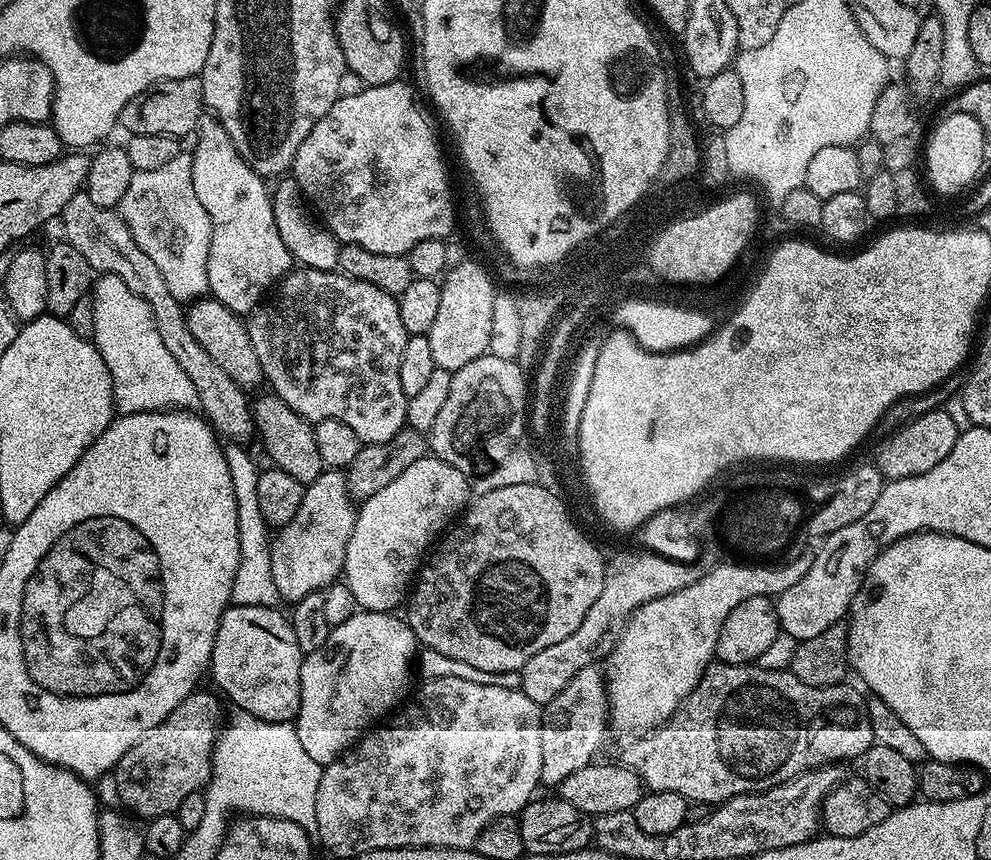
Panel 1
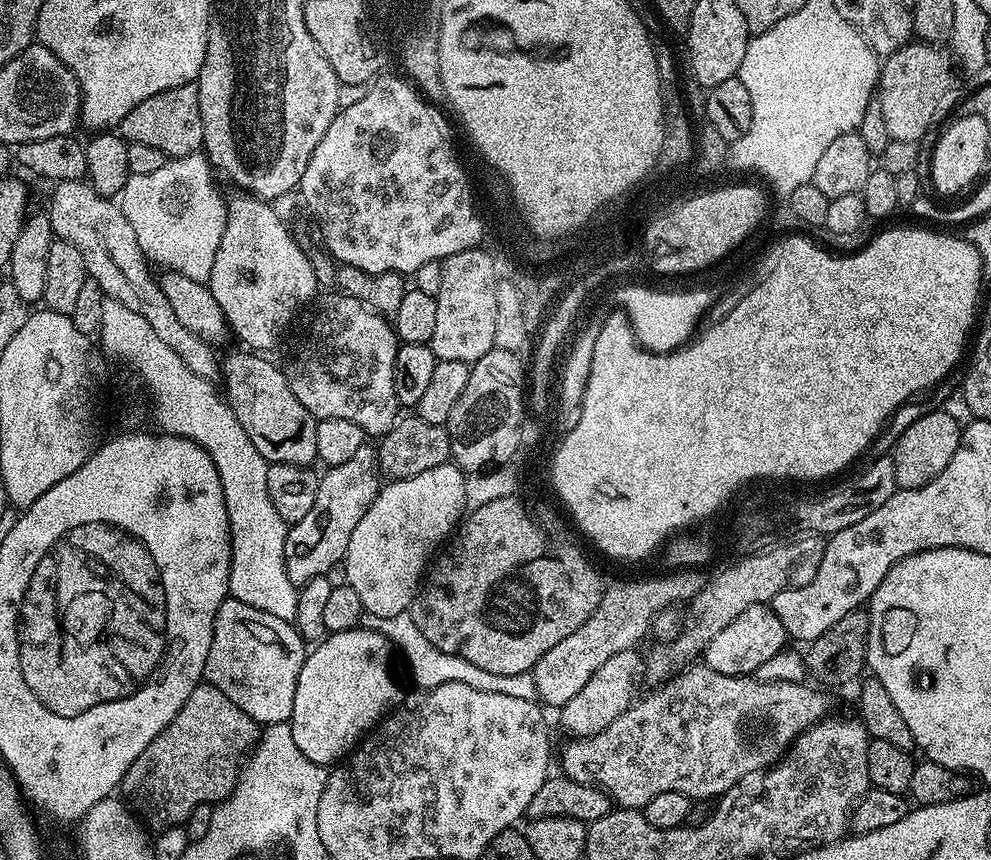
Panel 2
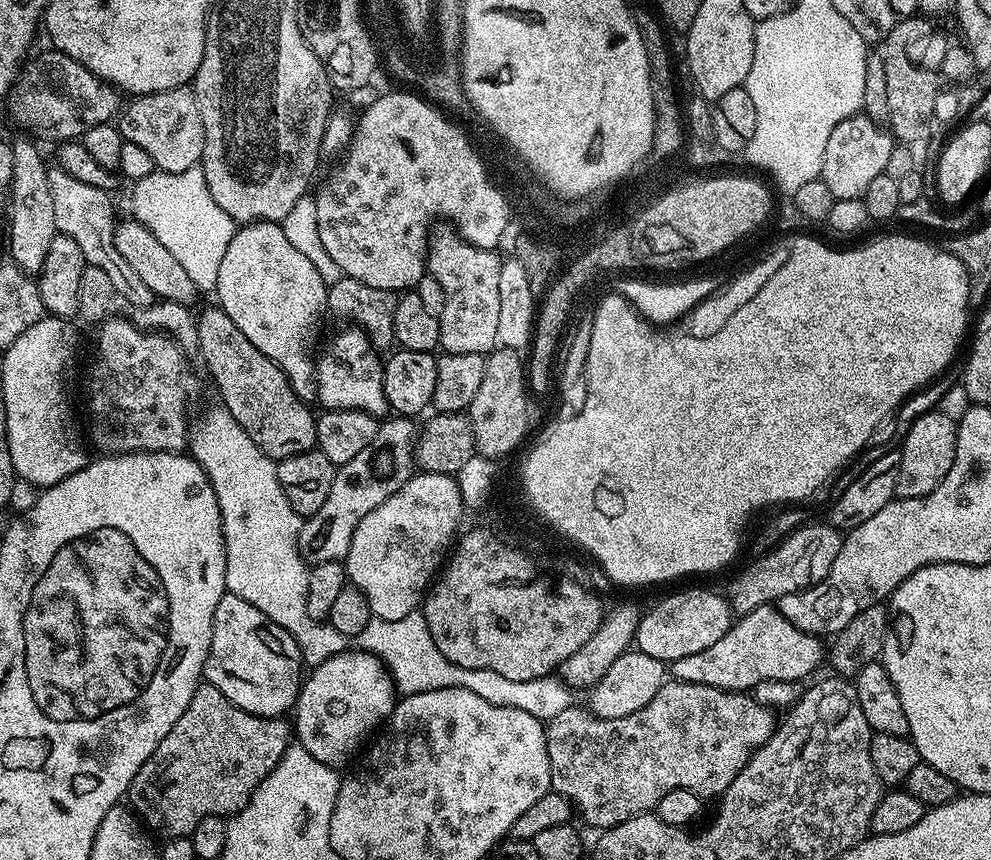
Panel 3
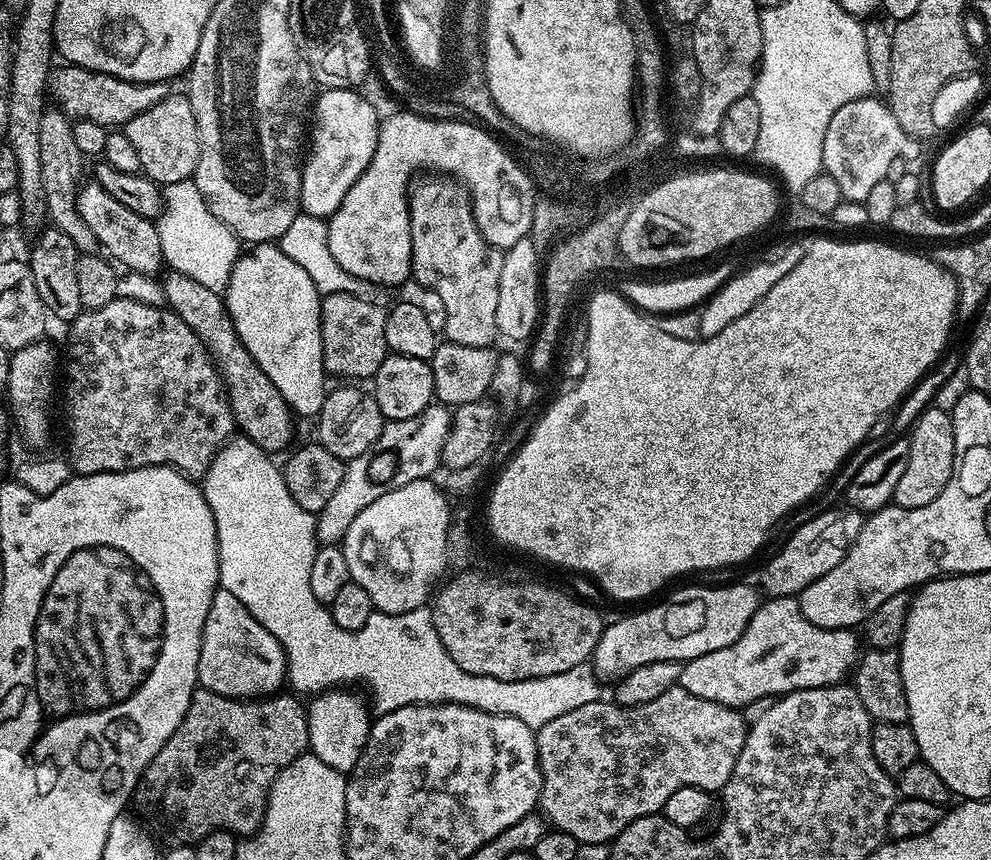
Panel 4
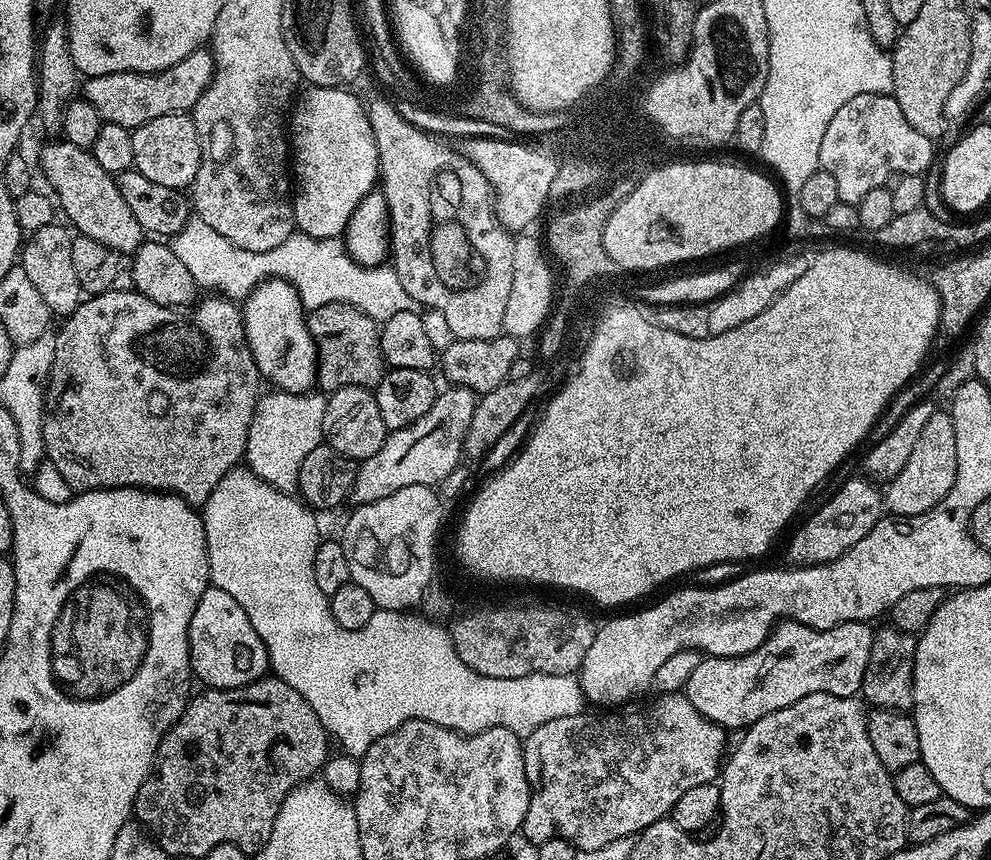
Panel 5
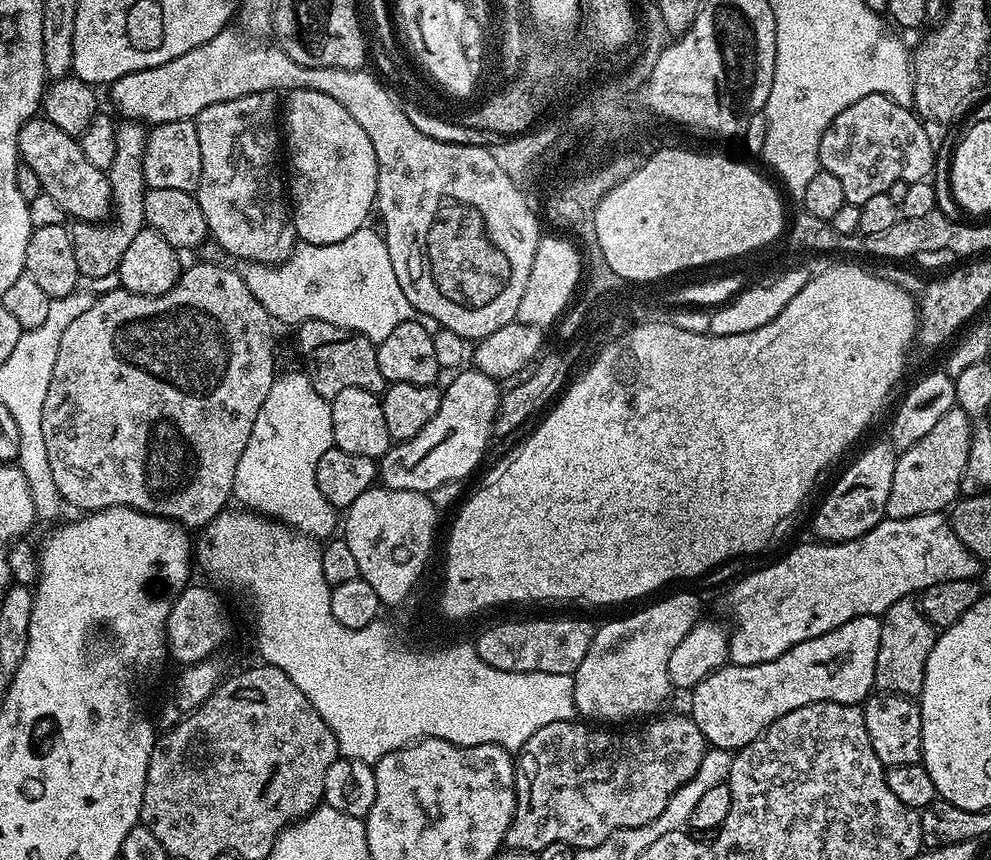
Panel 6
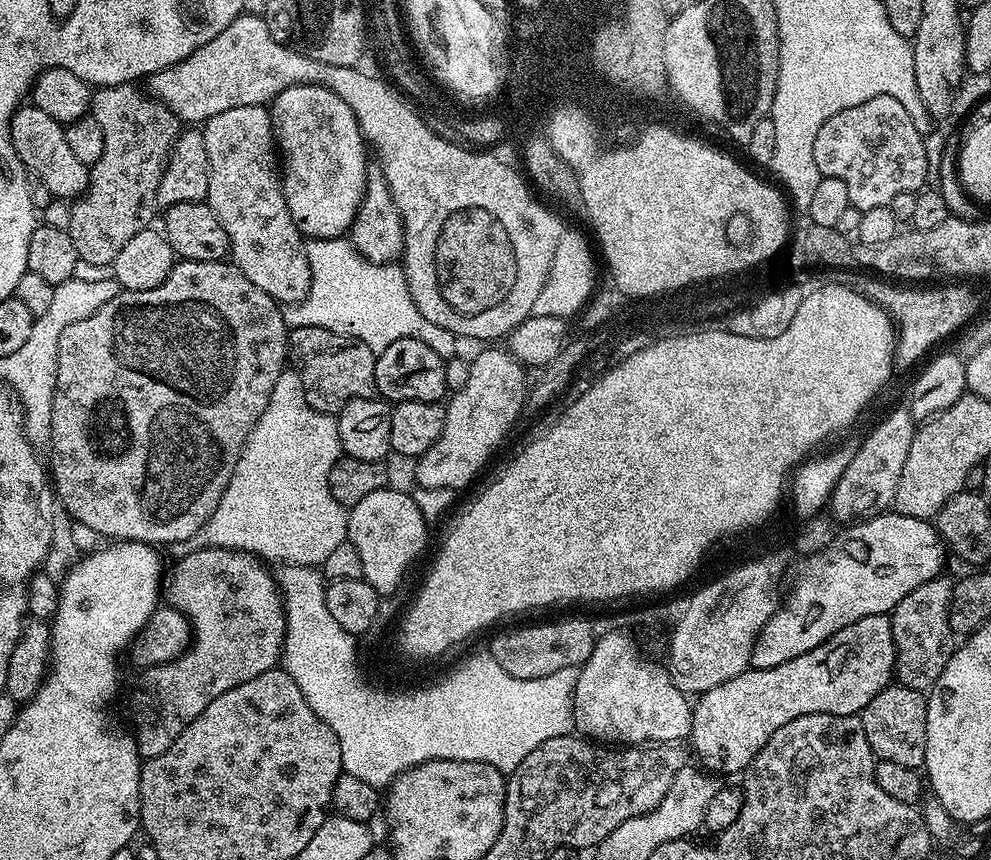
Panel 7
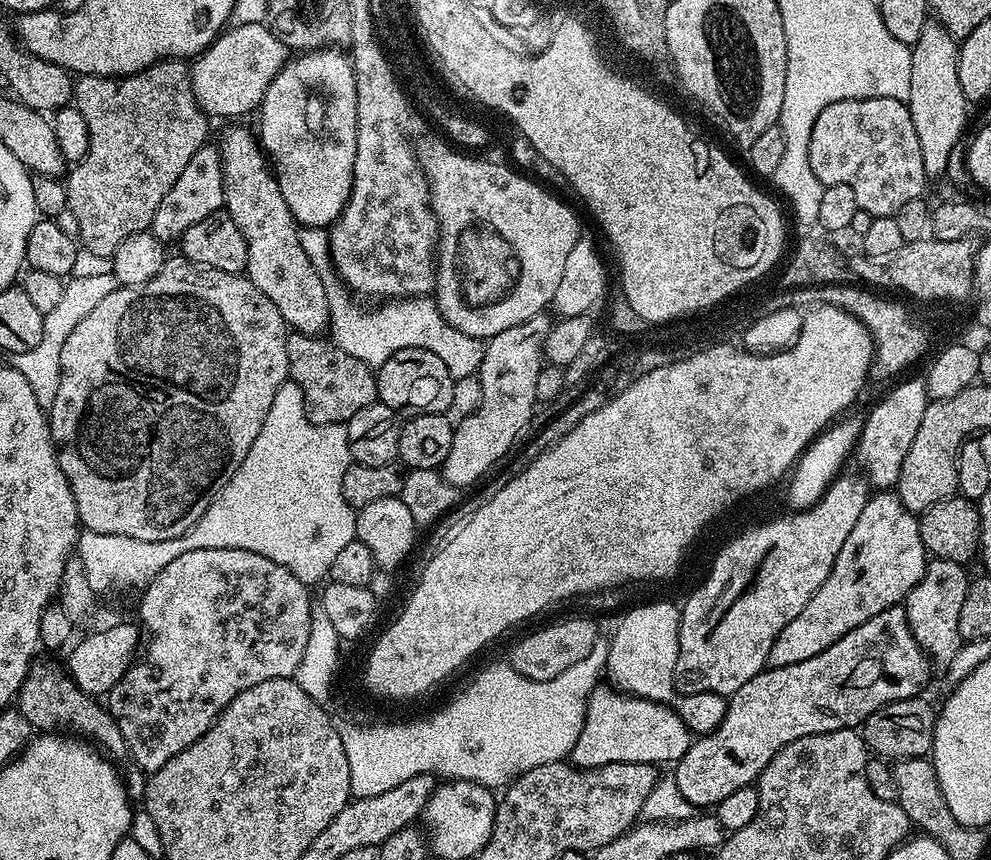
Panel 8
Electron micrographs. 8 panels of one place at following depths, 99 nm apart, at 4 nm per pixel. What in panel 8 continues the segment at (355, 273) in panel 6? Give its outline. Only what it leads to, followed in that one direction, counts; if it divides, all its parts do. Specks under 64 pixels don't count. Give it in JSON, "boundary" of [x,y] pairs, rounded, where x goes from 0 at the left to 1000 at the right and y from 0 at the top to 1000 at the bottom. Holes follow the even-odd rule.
{"boundary":[[[315,265],[315,279],[309,287],[313,305],[321,314],[327,326],[327,334],[331,337],[331,381],[340,405],[349,407],[349,412],[361,416],[376,430],[382,430],[390,416],[402,412],[402,407],[425,405],[434,407],[434,412],[442,412],[442,416],[450,421],[450,430],[454,430],[458,440],[480,437],[483,434],[488,415],[488,400],[474,388],[466,388],[466,384],[458,384],[458,379],[454,379],[454,374],[446,370],[435,348],[396,347],[384,352],[387,353],[384,358],[375,358],[370,363],[358,353],[360,350],[336,313],[331,292],[331,270]]]}

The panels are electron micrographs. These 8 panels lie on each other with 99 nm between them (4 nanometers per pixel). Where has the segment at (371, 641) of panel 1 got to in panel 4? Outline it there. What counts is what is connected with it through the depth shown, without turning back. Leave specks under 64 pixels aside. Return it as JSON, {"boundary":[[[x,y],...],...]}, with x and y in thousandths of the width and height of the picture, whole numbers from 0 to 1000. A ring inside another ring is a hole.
{"boundary":[[[344,798],[314,810],[311,826],[311,867],[314,878],[325,881],[329,891],[351,900],[361,886],[371,865],[371,852],[375,850],[376,838],[371,837],[372,820],[359,802]]]}

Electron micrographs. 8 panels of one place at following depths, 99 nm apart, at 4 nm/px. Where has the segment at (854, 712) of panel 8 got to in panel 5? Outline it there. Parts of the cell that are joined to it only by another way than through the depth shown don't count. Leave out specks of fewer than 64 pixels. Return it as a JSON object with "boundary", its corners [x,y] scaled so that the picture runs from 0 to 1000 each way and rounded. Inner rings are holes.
{"boundary":[[[791,719],[765,752],[753,760],[711,762],[688,805],[700,826],[716,840],[732,849],[751,849],[765,835],[781,830],[781,826],[801,821],[813,807],[864,809],[870,798],[870,784],[874,784],[874,770],[878,770],[881,738],[881,731],[866,721],[825,733]]]}

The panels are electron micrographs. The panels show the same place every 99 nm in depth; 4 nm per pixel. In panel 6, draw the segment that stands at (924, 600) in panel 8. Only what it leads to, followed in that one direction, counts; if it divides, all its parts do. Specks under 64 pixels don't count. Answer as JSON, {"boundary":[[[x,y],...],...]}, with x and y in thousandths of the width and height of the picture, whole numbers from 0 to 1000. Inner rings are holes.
{"boundary":[[[923,697],[902,700],[898,709],[888,717],[886,770],[882,774],[882,797],[888,805],[901,805],[907,809],[927,810],[934,784],[934,765],[942,756],[947,735],[933,719]]]}

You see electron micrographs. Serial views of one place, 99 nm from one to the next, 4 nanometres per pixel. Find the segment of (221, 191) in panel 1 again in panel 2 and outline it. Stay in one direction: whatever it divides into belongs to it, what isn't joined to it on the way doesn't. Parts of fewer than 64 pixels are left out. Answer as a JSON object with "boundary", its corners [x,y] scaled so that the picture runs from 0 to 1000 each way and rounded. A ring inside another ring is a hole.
{"boundary":[[[238,226],[229,240],[230,262],[208,329],[228,365],[233,390],[239,391],[247,406],[270,407],[266,405],[276,403],[295,371],[320,348],[315,298],[307,294],[306,286],[295,276],[271,234]]]}

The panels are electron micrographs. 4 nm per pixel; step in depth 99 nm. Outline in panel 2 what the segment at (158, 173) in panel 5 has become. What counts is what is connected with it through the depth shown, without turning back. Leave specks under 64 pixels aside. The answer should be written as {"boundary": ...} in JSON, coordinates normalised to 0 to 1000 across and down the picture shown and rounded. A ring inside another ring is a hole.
{"boundary":[[[197,97],[176,100],[151,114],[141,116],[127,137],[119,145],[120,157],[130,167],[144,165],[146,170],[156,170],[165,177],[166,183],[190,181],[203,176],[206,165],[206,143],[204,128],[200,123],[200,101]]]}

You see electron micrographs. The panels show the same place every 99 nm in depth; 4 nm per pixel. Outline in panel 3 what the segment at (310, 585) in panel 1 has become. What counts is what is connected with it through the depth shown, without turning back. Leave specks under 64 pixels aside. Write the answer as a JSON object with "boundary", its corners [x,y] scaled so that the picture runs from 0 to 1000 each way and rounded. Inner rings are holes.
{"boundary":[[[392,486],[380,497],[375,520],[364,523],[353,537],[342,541],[329,584],[303,610],[303,647],[308,656],[346,652],[353,640],[357,616],[373,593],[385,588],[418,551],[418,517],[422,498],[412,486]],[[382,521],[396,521],[396,531],[383,531]]]}

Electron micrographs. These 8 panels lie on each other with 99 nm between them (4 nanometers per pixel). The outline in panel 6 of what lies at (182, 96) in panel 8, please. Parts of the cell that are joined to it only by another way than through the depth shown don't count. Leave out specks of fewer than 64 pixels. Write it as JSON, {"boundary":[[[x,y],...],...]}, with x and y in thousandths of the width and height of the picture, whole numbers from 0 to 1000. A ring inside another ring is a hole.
{"boundary":[[[125,140],[117,145],[117,159],[119,174],[115,178],[112,195],[108,199],[109,210],[113,217],[113,251],[116,253],[100,260],[77,258],[71,265],[75,281],[75,301],[79,303],[79,314],[86,327],[105,326],[112,316],[113,320],[120,317],[123,295],[127,295],[127,286],[131,286],[135,272],[141,270],[142,257],[145,253],[147,215],[143,184],[149,153],[144,143]]]}

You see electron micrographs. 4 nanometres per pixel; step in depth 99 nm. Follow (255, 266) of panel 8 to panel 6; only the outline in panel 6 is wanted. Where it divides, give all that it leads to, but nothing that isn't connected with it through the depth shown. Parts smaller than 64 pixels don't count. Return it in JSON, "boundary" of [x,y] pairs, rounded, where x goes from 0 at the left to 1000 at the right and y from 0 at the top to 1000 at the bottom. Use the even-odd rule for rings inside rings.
{"boundary":[[[261,107],[258,112],[245,112],[236,114],[230,119],[208,123],[198,134],[198,150],[200,151],[200,170],[204,170],[204,207],[202,214],[196,224],[200,238],[204,242],[204,249],[207,250],[208,263],[212,271],[213,278],[218,278],[218,284],[226,293],[231,293],[234,298],[239,298],[242,305],[252,307],[284,307],[290,302],[295,290],[301,283],[299,264],[295,262],[295,248],[293,245],[292,234],[289,231],[289,214],[285,208],[285,200],[279,197],[279,176],[285,172],[285,153],[281,148],[281,121],[279,126],[280,113],[277,110]]]}

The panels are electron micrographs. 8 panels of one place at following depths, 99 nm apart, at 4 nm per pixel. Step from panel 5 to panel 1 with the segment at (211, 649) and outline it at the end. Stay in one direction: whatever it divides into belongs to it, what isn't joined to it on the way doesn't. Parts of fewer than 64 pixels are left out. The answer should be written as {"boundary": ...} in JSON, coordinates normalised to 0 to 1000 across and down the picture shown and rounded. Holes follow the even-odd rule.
{"boundary":[[[247,702],[231,705],[220,723],[212,786],[214,781],[217,799],[227,810],[230,808],[241,827],[290,842],[298,838],[303,824],[303,780],[308,759],[303,757],[301,742],[297,742],[294,720],[281,708]]]}

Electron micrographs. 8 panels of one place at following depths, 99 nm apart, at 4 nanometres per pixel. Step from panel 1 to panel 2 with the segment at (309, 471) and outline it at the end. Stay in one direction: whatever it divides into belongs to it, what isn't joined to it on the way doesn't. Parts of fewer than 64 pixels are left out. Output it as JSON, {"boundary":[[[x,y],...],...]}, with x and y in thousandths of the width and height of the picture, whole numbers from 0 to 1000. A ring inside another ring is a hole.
{"boundary":[[[254,407],[234,409],[224,419],[224,456],[228,462],[232,477],[236,477],[236,486],[244,491],[244,500],[256,514],[256,523],[264,528],[271,540],[292,540],[310,544],[320,538],[321,523],[319,506],[319,485],[297,463],[297,453],[293,453],[288,429],[269,419],[269,413],[259,412]]]}

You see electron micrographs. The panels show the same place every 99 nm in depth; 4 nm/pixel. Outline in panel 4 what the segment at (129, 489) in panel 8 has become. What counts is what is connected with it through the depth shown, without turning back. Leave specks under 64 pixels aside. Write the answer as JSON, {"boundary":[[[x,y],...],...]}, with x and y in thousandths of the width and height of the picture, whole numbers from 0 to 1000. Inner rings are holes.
{"boundary":[[[118,347],[107,351],[107,356],[99,356],[82,362],[76,372],[72,373],[69,386],[69,448],[65,451],[65,479],[69,483],[69,527],[67,534],[74,550],[86,553],[100,549],[122,549],[132,544],[147,542],[172,542],[186,550],[191,556],[205,555],[210,548],[212,537],[222,526],[222,522],[234,510],[239,501],[238,487],[234,485],[234,470],[230,466],[230,455],[226,451],[226,441],[218,420],[210,409],[210,405],[180,370],[180,365],[169,357],[156,358],[153,353],[144,353],[141,349],[124,349]]]}

